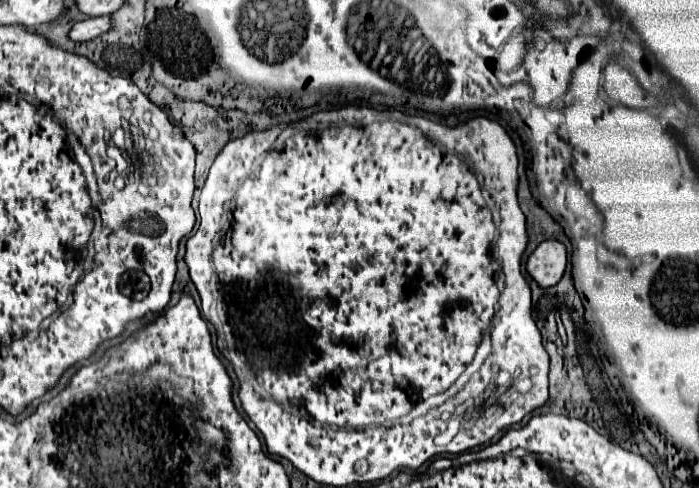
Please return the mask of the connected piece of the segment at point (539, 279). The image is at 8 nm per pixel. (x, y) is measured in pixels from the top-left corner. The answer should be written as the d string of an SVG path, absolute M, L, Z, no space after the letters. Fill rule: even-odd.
M559 240L541 242L527 260L527 272L541 288L555 286L567 266L567 248Z

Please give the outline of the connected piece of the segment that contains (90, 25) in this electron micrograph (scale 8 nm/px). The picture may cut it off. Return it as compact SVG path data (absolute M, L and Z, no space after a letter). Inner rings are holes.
M97 16L97 18L87 18L83 22L77 22L71 30L71 40L75 42L87 42L93 40L113 28L113 18L111 16Z

